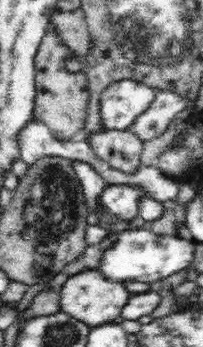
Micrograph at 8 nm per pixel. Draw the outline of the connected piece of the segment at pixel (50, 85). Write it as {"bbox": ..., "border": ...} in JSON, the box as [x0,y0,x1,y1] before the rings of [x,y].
{"bbox":[33,27,89,140],"border":[[[49,27],[41,39],[37,54],[34,58],[35,67],[35,96],[33,116],[35,121],[49,127],[51,134],[58,140],[71,140],[77,132],[82,132],[88,114],[89,81],[85,71],[69,72],[67,60],[73,58],[71,48],[61,41],[60,34],[55,28]]]}

